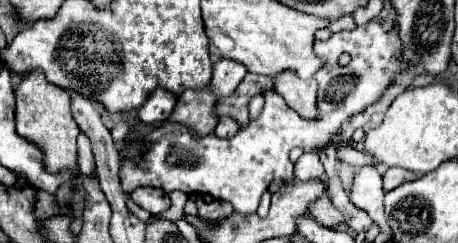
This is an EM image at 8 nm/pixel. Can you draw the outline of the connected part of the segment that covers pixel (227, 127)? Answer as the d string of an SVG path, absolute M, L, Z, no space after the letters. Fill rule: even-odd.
M228 115L220 117L220 121L218 121L216 129L214 129L214 133L218 137L230 137L230 135L236 135L236 131L238 131L238 123L236 123L236 119L232 119Z

